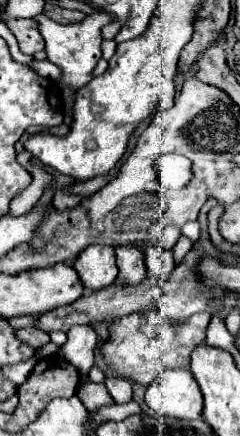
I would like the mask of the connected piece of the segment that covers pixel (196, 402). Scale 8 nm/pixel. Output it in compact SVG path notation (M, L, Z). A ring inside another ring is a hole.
M186 368L164 370L146 390L146 402L156 414L180 420L200 420L204 408L202 392Z

